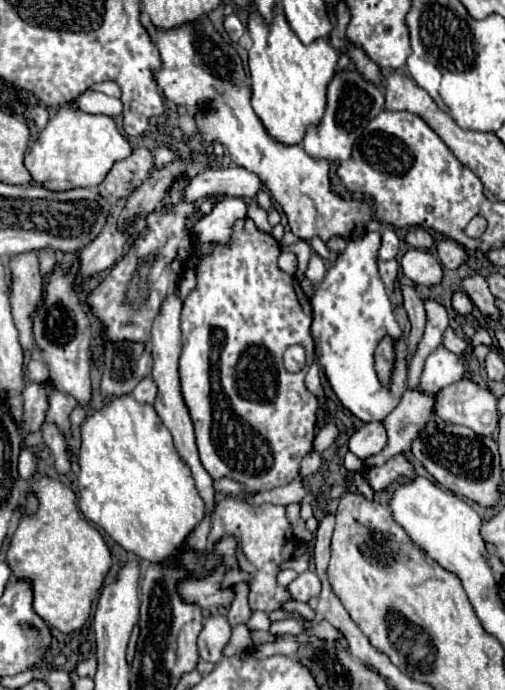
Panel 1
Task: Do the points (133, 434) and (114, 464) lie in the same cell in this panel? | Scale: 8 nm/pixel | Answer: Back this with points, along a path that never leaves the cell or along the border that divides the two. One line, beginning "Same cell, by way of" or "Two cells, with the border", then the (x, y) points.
Same cell, by way of (117, 446)

